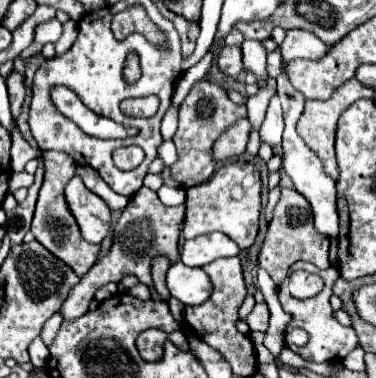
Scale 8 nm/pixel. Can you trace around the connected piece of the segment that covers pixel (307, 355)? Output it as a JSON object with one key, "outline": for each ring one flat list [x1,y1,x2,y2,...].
{"outline":[[298,261,291,265,288,276,297,271,297,269,303,269,303,271,315,273,315,275,323,277,325,287,323,287,323,291,321,291,319,295,309,297,309,299,295,299,295,297,291,297,291,295,285,295,283,291,279,293,279,301,281,301,283,311,291,315,291,321,289,321,287,329,285,329,285,337,289,337,289,333,291,333,293,327,301,327,301,329,305,329,305,331,309,333,309,341,307,341,307,345,297,347,297,345,293,345,293,343,287,339,287,346,292,351,295,351,297,355,301,355,303,359,309,359,309,361,341,361,341,359,343,359,353,347,357,347,359,341,357,341,357,335,355,335,353,327,343,327,343,325,335,319,333,309,331,309,331,305,329,305,331,287,333,287,333,283,337,281,339,271,337,271,335,267,329,267,329,269,321,271,319,267,315,267,315,265,310,262]]}

